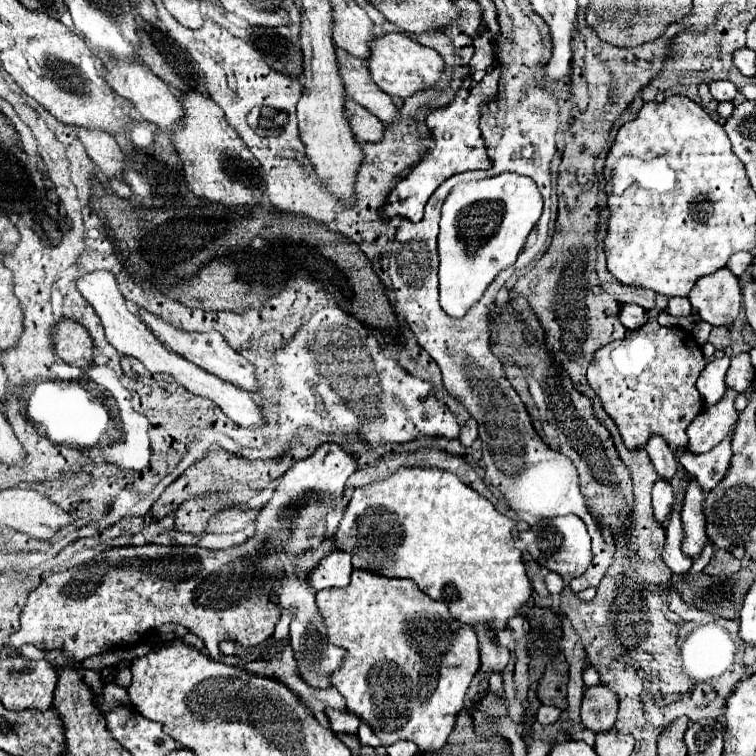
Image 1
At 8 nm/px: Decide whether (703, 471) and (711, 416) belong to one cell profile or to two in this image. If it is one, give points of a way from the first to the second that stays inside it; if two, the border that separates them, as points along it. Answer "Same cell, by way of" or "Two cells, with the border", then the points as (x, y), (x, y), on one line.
Two cells, with the border (687, 448), (692, 453), (702, 454), (710, 451), (710, 449), (713, 449), (716, 445), (718, 445), (718, 443), (721, 443), (724, 439), (731, 438)

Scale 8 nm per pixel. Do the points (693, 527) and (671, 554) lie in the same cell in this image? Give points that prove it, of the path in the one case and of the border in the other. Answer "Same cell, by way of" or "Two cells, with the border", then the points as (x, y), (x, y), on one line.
Two cells, with the border (681, 508), (681, 518), (683, 521), (682, 551), (688, 557), (694, 559)

